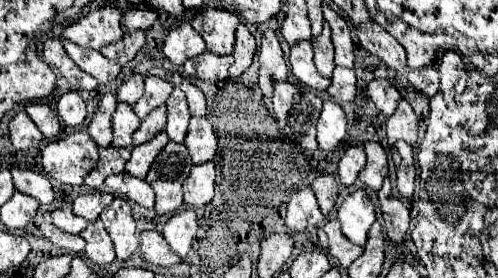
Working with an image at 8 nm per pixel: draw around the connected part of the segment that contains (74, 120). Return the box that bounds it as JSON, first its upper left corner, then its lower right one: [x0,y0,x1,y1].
[58,91,86,127]

